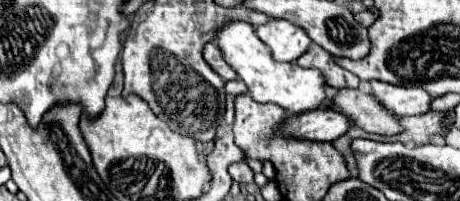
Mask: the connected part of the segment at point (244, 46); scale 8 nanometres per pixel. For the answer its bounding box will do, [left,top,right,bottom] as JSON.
[215,22,329,114]

